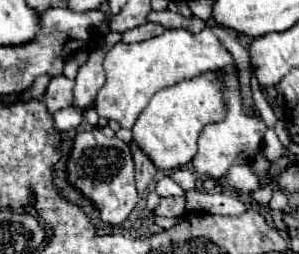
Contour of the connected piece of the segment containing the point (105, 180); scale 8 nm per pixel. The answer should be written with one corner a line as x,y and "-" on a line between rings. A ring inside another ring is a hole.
96,127
92,131
78,131
72,143
72,151
66,159
66,177
82,197
90,199
98,209
100,219
108,225
120,225
128,219
138,203
138,191
134,187
134,161
130,147
118,137
104,137

